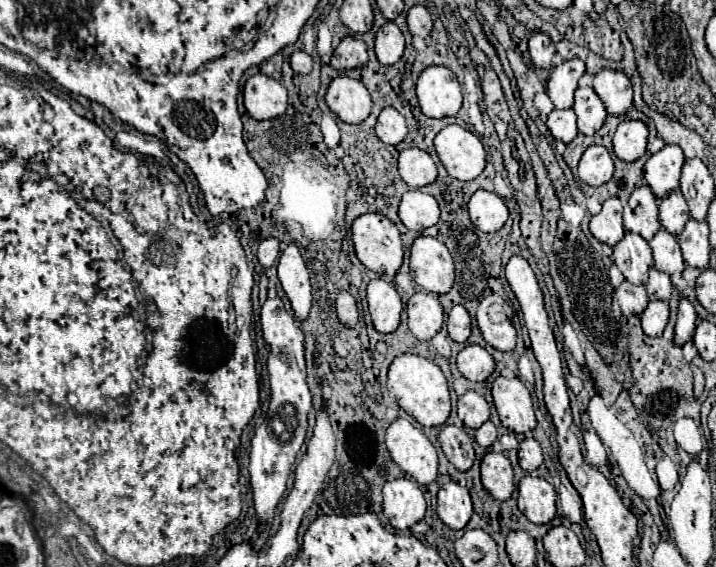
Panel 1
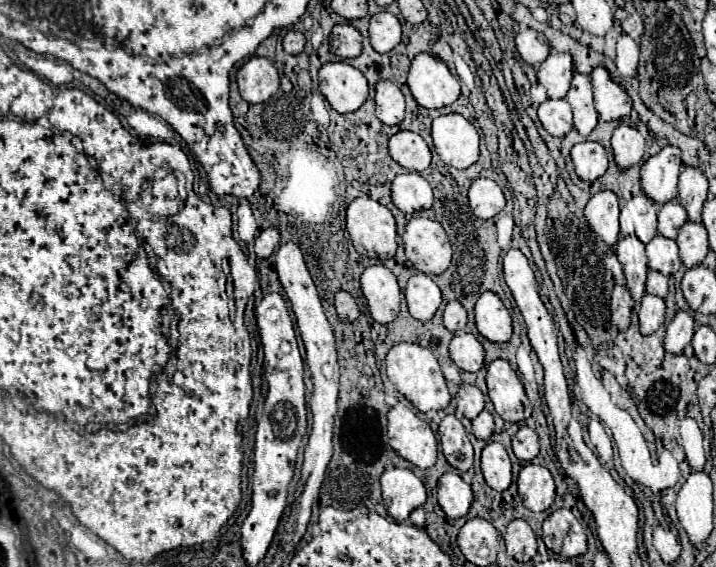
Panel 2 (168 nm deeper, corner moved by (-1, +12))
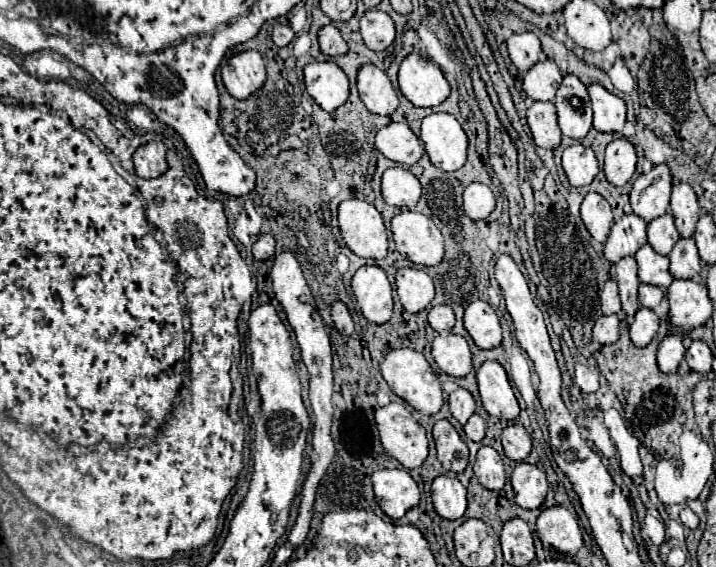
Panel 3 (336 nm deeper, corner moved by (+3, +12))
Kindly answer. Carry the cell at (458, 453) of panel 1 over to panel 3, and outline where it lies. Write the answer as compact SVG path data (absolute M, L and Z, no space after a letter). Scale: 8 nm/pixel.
M439 420L433 426L437 458L449 472L463 472L469 462L469 448L449 420Z

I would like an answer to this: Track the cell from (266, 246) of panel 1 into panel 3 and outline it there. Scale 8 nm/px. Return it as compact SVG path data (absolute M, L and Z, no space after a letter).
M261 234L257 238L257 242L253 244L251 252L253 252L255 260L267 260L267 258L271 258L275 254L275 240L273 240L273 236L271 234Z

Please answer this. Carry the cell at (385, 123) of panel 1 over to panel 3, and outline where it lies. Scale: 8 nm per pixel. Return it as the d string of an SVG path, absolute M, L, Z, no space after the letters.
M367 64L359 70L357 90L359 90L363 104L367 106L367 110L371 114L391 116L399 106L397 92L395 92L391 80L387 78L387 74L383 70L379 70L373 64Z

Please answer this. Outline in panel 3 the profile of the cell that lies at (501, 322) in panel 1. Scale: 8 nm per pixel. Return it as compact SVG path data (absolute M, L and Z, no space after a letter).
M475 300L465 310L465 330L479 348L495 348L501 344L499 316L485 300Z

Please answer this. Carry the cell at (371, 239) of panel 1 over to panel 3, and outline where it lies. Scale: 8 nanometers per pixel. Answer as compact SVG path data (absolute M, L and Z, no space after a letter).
M345 200L339 204L339 230L349 246L361 258L385 258L389 240L377 208L365 200Z

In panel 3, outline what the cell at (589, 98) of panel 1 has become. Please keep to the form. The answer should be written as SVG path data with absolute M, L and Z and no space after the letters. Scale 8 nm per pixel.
M567 74L557 90L555 106L559 114L559 128L573 140L583 140L591 130L591 100L585 84Z

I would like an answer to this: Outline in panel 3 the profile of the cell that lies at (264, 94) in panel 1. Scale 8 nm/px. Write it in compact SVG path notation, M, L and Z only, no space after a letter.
M257 50L241 52L227 60L227 64L221 68L221 76L227 92L237 100L245 100L267 80L263 56Z

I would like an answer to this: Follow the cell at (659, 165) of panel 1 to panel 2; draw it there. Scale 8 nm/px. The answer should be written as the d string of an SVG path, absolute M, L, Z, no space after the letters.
M667 146L659 154L651 156L641 166L643 194L655 204L665 204L677 198L677 176L681 172L679 148Z

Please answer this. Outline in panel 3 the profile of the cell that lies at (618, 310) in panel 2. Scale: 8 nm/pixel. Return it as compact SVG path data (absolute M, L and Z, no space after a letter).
M617 314L601 316L593 328L593 342L611 344L611 342L619 340L619 324L621 324L621 320Z

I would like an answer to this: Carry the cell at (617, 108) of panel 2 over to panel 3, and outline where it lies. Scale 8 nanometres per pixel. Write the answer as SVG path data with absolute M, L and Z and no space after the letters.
M601 84L587 86L593 104L593 128L599 132L621 132L625 124L625 100Z

